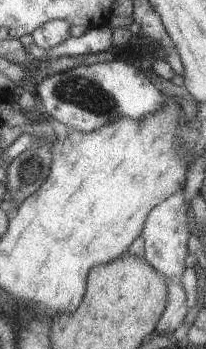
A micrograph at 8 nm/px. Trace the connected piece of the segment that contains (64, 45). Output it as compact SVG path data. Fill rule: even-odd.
M108 25L96 29L88 29L88 32L80 37L66 38L60 45L52 48L52 60L62 56L82 56L108 51L113 46L113 29Z

